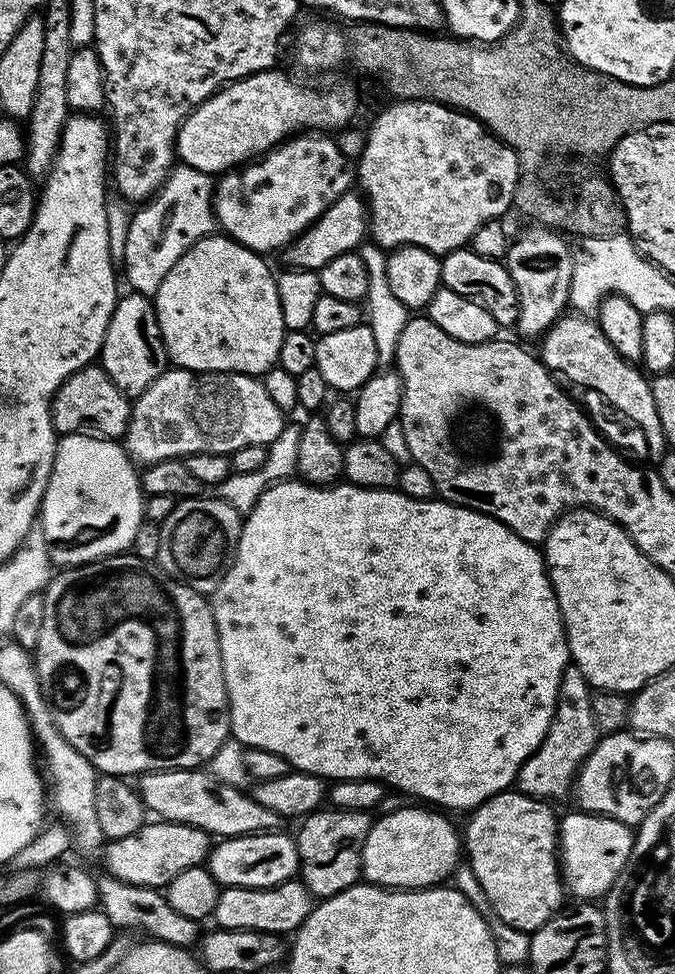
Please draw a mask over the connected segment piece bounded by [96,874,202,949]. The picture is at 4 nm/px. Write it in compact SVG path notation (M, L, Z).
M104 874L96 881L96 894L99 911L104 912L106 918L110 918L113 929L133 928L136 932L145 932L145 937L187 949L191 949L201 939L202 928L198 921L178 914L178 910L174 910L174 906L166 902L161 889L134 886Z

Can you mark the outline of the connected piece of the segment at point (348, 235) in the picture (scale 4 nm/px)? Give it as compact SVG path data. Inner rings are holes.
M349 190L331 204L297 240L292 240L283 248L285 265L319 272L331 259L347 252L355 253L365 243L370 232L370 208L359 191Z

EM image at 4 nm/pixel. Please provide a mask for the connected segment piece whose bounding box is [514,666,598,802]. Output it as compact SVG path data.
M569 666L560 683L560 693L556 699L556 713L552 719L546 738L536 752L522 762L516 775L515 791L525 792L528 796L545 802L560 800L573 791L576 774L584 765L584 759L594 750L598 739L596 723L592 710L594 689L587 678L575 666Z

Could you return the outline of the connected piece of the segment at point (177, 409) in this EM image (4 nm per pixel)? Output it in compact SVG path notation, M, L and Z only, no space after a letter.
M172 366L141 396L135 397L126 433L126 451L133 461L144 466L195 456L198 452L228 456L242 450L242 446L269 446L282 434L285 425L286 413L274 406L270 394L266 394L263 379L243 376L241 372L191 372L188 368Z

